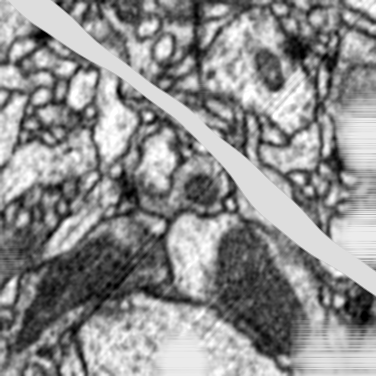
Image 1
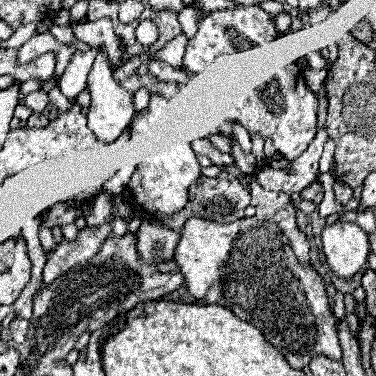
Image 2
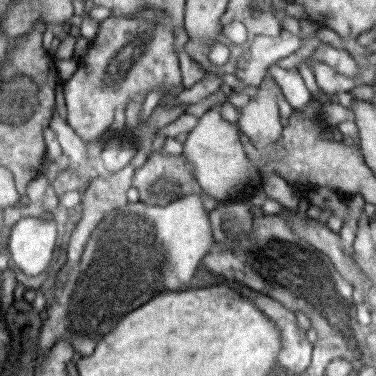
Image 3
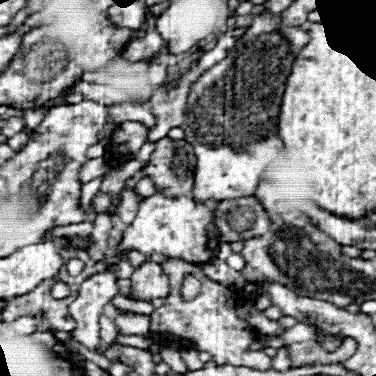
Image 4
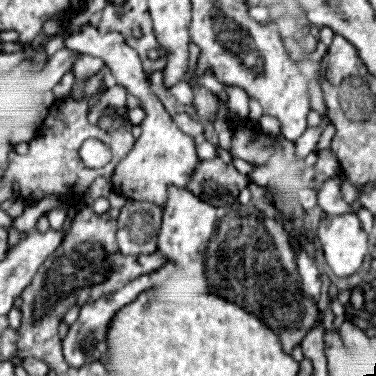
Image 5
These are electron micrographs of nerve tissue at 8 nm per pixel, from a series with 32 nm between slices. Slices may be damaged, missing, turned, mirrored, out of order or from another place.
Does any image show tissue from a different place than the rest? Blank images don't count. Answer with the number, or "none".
none

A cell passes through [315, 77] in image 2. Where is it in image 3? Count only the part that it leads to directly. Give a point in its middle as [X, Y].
[65, 69]

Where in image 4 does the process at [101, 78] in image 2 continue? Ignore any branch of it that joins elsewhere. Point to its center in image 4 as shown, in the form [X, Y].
[150, 283]

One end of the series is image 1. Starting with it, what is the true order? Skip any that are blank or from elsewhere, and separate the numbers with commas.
1, 2, 3, 4, 5

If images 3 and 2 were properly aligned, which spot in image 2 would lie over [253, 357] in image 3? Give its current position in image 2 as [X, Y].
[131, 375]

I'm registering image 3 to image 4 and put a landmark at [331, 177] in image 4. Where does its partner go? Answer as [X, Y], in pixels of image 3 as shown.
[227, 326]

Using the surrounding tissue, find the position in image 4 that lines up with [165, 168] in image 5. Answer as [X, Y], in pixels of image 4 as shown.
[177, 217]

